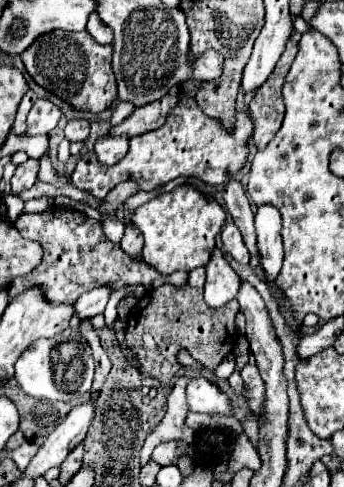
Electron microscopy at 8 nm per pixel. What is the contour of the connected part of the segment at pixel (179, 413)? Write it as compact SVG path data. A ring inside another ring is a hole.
M179 377L176 380L172 394L167 398L167 411L164 420L154 428L154 432L148 434L146 444L142 448L140 464L148 464L150 454L160 442L170 442L170 440L184 440L186 444L196 442L196 430L186 426L186 414L188 414L188 404L186 404L186 387L188 378Z

